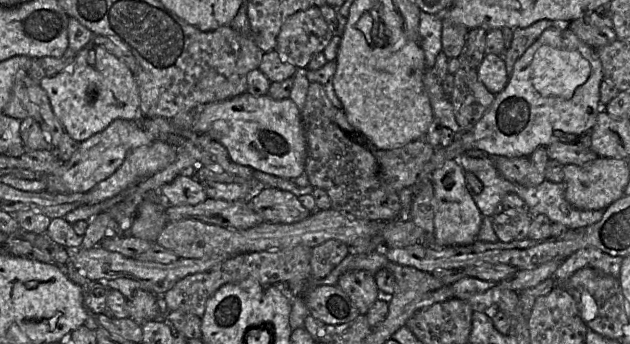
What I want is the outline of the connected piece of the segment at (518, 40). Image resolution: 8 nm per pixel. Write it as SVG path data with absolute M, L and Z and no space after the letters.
M547 19L539 20L526 28L515 28L513 30L513 40L511 46L504 53L504 61L508 81L511 77L516 61L524 54L529 46L541 35L541 33L552 27L566 28L569 22L551 21Z

